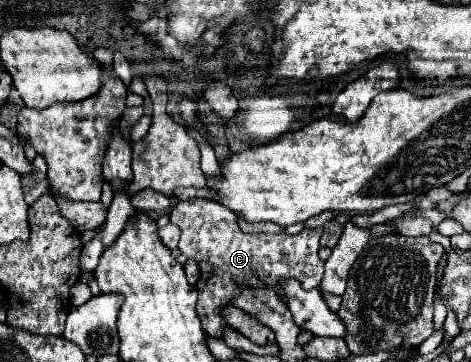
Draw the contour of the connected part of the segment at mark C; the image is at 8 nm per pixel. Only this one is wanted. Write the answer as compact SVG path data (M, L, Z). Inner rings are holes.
M179 201L169 219L181 229L179 251L193 259L199 265L201 277L197 281L197 315L203 323L203 329L209 337L223 339L227 321L223 319L223 307L231 305L231 301L241 293L243 287L267 287L277 291L281 301L287 301L281 293L281 281L297 279L303 289L315 289L323 279L323 261L319 259L319 239L321 227L303 229L297 235L287 233L255 233L247 235L237 225L237 215L227 207L207 201Z

